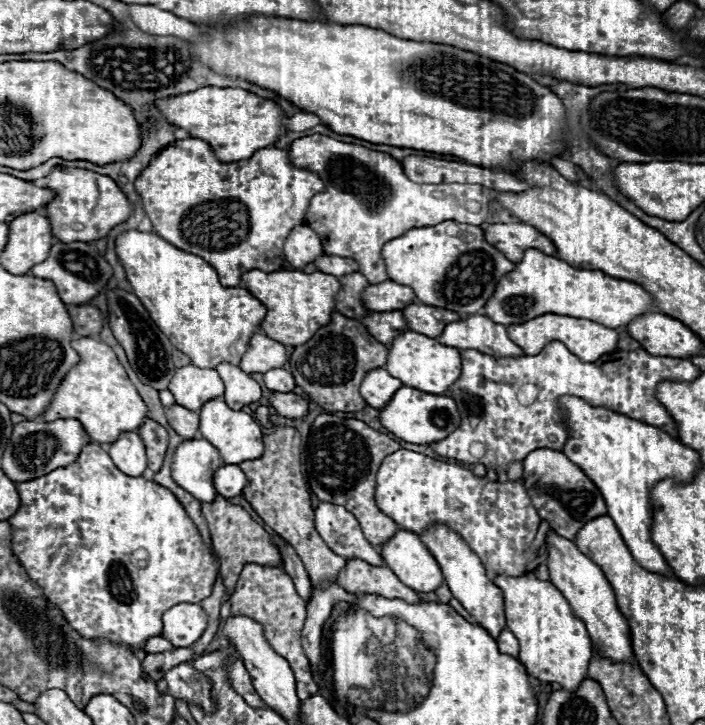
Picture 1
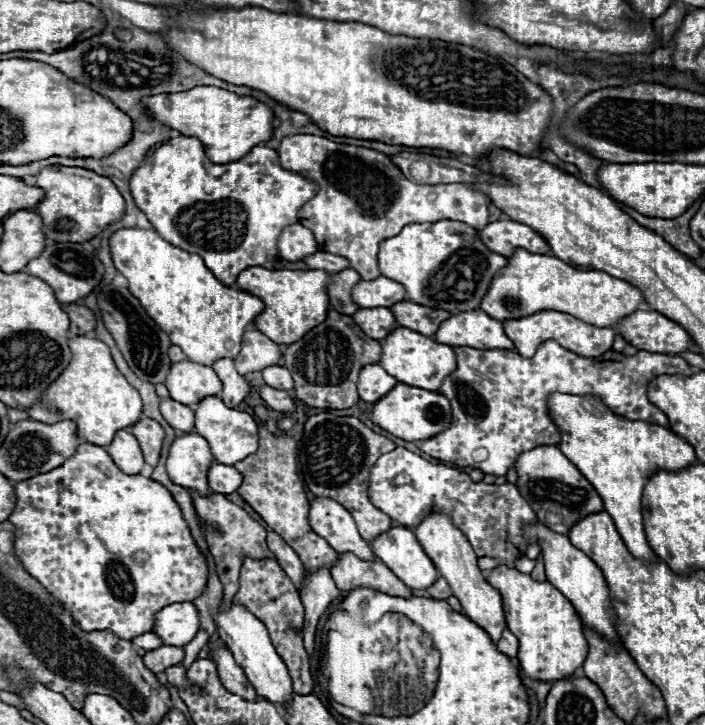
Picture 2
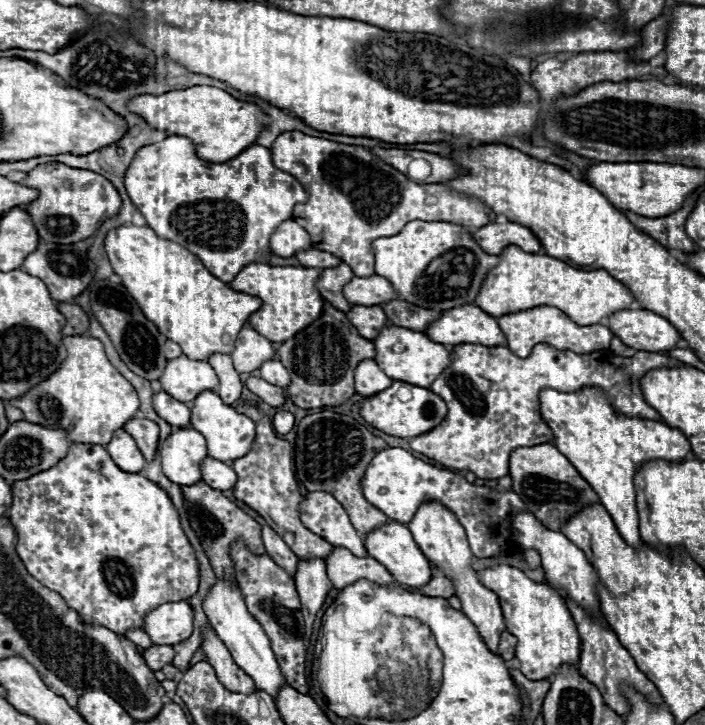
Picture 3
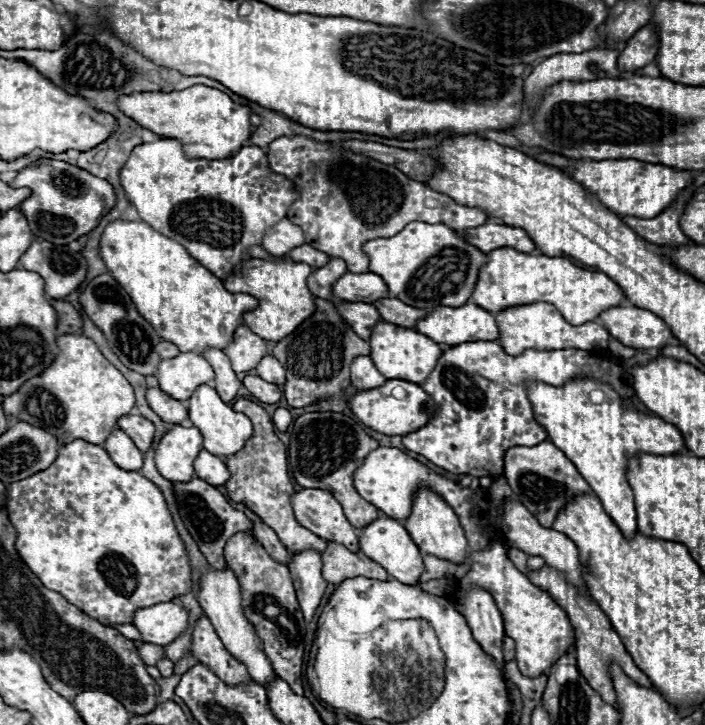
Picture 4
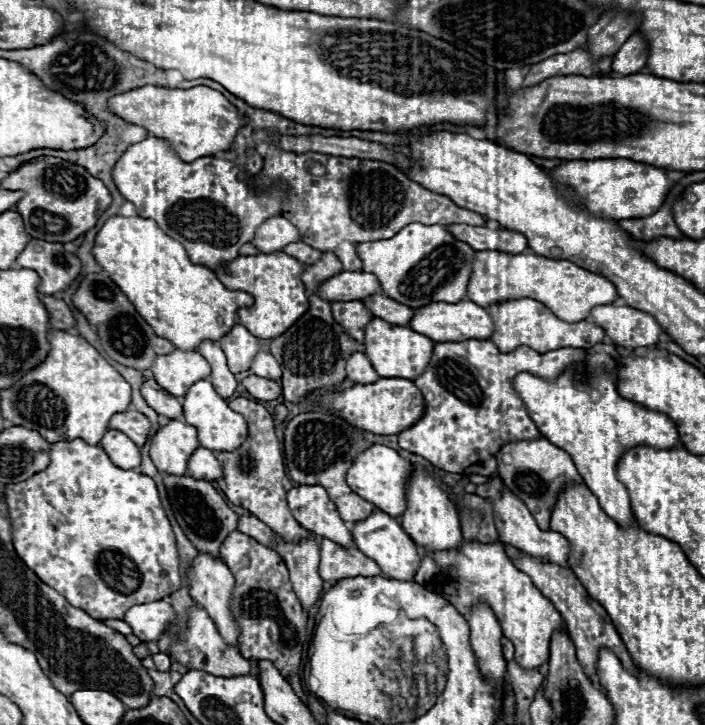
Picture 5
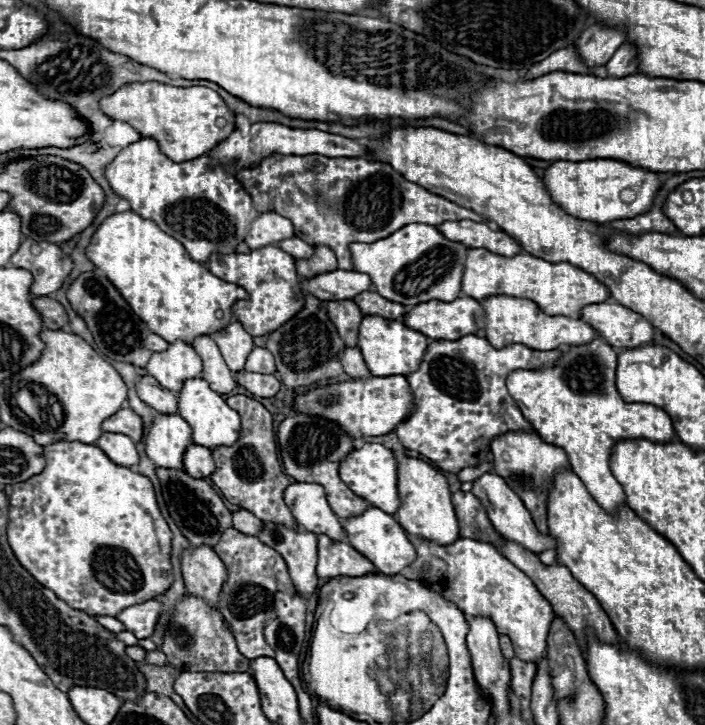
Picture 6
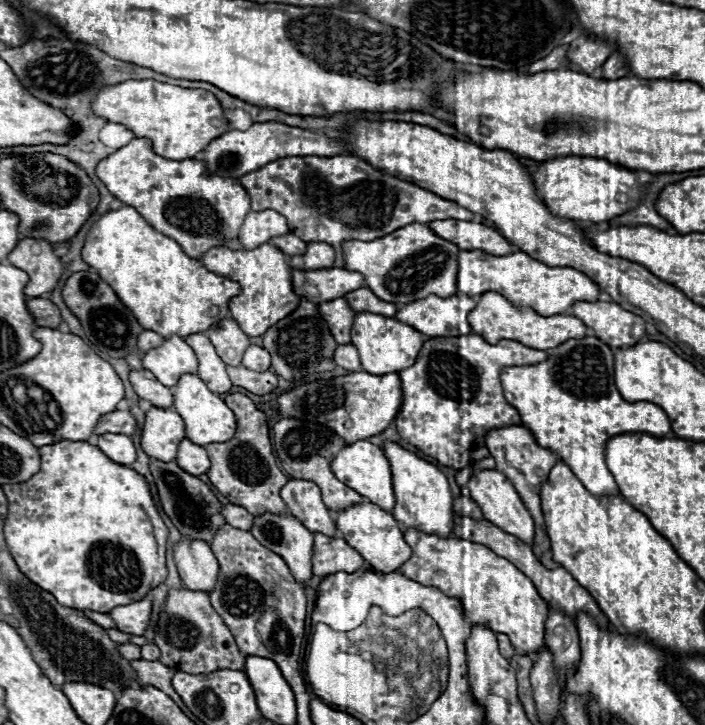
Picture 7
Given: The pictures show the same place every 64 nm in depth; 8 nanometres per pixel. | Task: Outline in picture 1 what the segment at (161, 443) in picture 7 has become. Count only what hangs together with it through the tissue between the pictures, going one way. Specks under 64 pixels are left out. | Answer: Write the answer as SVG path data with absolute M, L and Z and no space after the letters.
M192 438L176 446L170 468L176 484L188 490L196 500L212 502L216 498L212 476L222 464L218 450L210 442Z

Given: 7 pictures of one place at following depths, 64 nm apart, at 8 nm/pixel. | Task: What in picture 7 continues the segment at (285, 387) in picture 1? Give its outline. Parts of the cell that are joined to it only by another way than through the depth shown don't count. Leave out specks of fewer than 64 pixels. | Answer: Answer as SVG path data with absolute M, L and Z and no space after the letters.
M248 346L242 364L248 366L250 370L268 370L270 368L270 354L262 346Z

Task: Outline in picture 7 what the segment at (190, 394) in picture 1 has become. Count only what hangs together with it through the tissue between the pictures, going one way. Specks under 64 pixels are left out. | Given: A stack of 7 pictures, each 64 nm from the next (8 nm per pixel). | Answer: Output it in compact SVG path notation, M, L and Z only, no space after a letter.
M180 336L164 338L160 346L148 350L142 362L142 368L150 370L164 386L174 386L180 374L194 374L196 366L194 350Z

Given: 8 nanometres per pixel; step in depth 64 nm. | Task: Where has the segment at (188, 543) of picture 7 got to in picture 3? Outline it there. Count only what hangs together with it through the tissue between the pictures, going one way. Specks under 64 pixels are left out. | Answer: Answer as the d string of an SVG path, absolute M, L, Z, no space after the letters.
M216 578L216 582L210 586L210 592L204 598L202 606L204 606L204 612L208 616L210 626L216 630L218 638L230 650L234 662L254 680L258 690L266 690L270 696L276 696L280 686L284 686L286 682L284 682L284 676L280 674L278 662L276 662L276 658L272 654L268 636L264 634L262 626L246 610L246 604L244 604L240 588L234 582L230 582L230 580Z

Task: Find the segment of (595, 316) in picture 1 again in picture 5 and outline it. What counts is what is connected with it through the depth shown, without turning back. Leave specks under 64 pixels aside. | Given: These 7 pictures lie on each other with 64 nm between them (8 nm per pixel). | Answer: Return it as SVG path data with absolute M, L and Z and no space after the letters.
M480 250L474 254L472 260L472 274L468 280L466 298L484 308L492 302L504 302L508 298L534 298L542 302L548 310L552 310L558 318L566 322L580 322L590 314L594 306L612 304L618 294L612 282L568 260L550 260L532 252L512 256L506 252Z

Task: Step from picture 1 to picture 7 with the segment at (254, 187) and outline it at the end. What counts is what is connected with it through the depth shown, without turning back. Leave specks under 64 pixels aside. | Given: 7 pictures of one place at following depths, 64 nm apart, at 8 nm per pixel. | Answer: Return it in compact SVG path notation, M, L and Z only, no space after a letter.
M134 138L114 154L102 158L96 166L96 176L106 184L106 188L124 204L138 210L138 214L160 234L176 240L182 250L200 258L212 246L220 246L224 238L238 238L238 230L244 222L244 214L250 210L250 196L242 188L240 180L210 176L204 172L204 164L200 160L166 160L152 152L150 142L144 138Z

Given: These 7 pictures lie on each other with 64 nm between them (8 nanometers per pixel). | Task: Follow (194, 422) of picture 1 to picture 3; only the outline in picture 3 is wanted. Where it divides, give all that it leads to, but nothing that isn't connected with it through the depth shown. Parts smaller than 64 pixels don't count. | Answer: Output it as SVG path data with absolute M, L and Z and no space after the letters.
M156 392L152 396L152 406L156 414L174 428L186 428L190 424L190 408L184 402L174 400L166 392Z

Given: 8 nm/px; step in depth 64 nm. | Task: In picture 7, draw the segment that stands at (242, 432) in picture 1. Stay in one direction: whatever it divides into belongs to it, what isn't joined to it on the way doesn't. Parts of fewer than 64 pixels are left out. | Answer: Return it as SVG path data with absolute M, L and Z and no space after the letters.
M182 374L176 386L172 386L172 394L174 394L174 410L184 420L186 438L192 440L194 444L206 446L212 442L226 442L236 432L234 412L224 404L224 400L218 394L210 392L196 374Z

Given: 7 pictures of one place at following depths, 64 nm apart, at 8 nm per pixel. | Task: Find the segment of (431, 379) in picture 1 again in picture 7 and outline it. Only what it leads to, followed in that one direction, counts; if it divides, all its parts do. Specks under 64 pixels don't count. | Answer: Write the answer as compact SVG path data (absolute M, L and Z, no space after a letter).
M358 312L350 334L352 334L352 344L356 346L360 356L360 366L362 370L368 370L370 374L390 374L390 372L412 366L412 362L416 360L416 354L420 352L420 346L426 340L412 326L396 318L386 318L372 312Z

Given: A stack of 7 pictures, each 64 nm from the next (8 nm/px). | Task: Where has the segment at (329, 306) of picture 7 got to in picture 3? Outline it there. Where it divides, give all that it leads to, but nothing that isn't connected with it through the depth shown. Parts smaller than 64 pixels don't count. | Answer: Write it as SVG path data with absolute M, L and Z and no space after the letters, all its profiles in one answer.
M352 306L346 316L360 336L368 340L376 338L376 330L380 330L380 326L388 326L388 318L380 306Z

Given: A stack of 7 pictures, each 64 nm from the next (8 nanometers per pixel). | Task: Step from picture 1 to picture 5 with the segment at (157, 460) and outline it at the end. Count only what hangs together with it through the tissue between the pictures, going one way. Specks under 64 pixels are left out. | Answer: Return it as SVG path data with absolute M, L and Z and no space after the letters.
M124 410L124 412L118 412L110 418L108 430L120 430L128 438L132 438L138 446L144 446L146 436L150 432L150 422L144 414L140 414L136 410Z

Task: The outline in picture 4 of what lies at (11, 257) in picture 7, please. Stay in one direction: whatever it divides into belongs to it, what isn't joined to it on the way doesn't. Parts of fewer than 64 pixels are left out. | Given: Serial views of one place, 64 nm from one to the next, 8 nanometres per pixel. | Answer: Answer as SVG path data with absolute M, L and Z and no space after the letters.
M32 242L22 254L20 268L38 272L44 278L44 292L50 298L64 298L86 278L88 264L80 252L70 252L64 244Z

